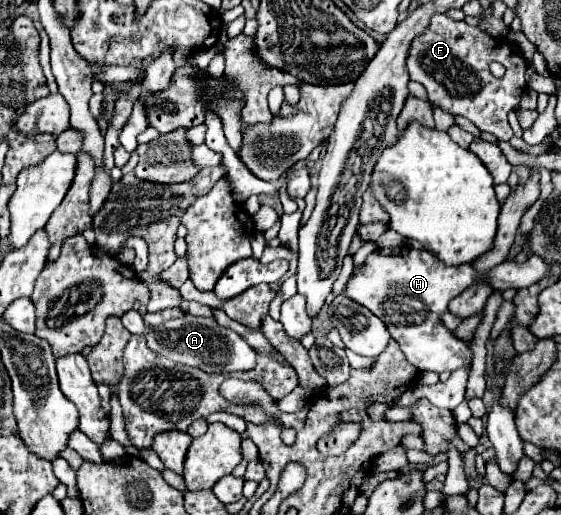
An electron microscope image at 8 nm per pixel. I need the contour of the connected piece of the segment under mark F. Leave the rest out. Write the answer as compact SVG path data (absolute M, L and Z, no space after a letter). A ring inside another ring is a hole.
M434 16L428 30L412 42L406 64L410 80L420 82L426 88L428 100L434 106L452 116L468 118L482 132L490 132L498 140L510 140L514 136L508 124L508 112L518 106L520 96L526 90L524 72L528 68L528 62L514 46L488 36L478 26L468 26L450 16ZM492 60L504 64L506 74L502 78L492 76Z

